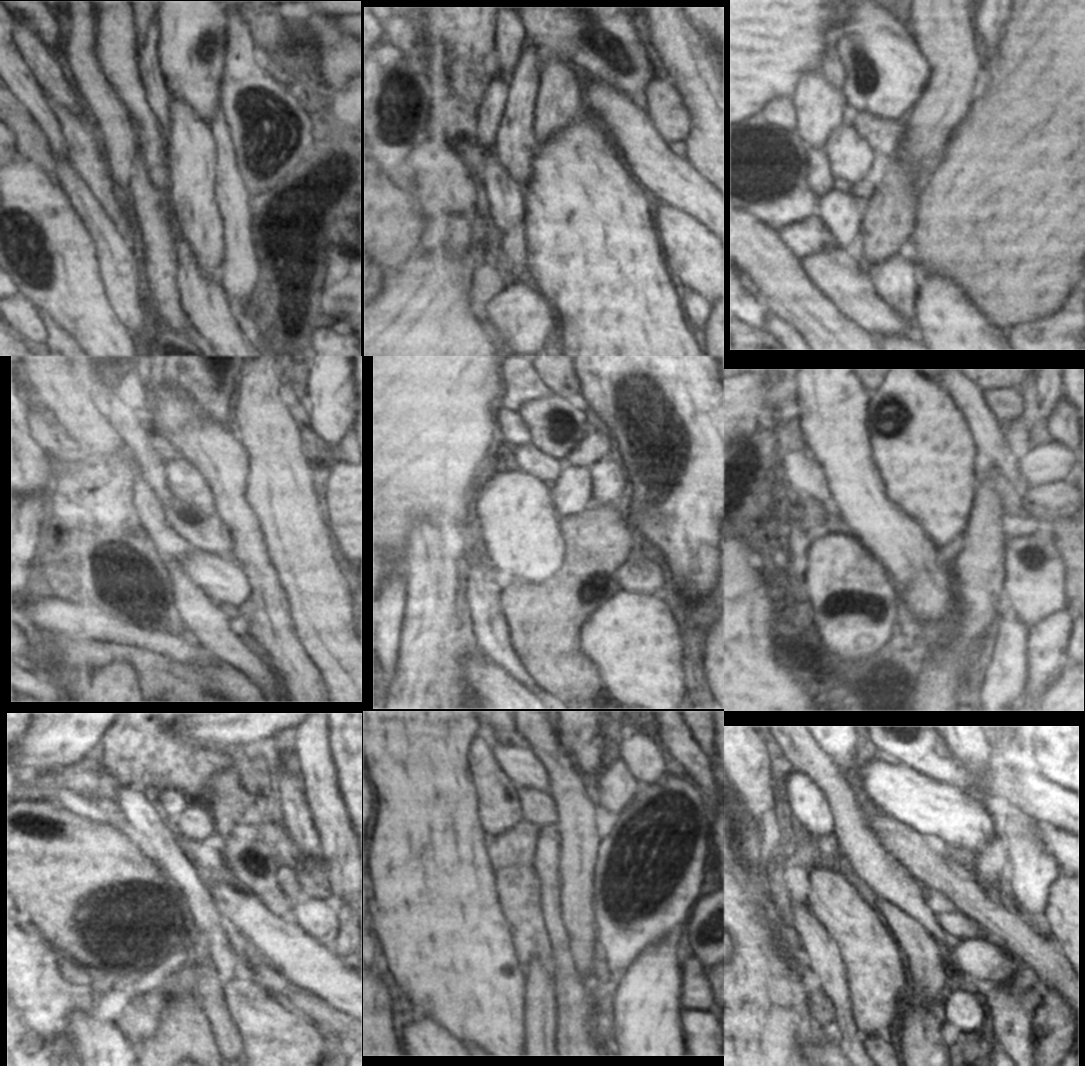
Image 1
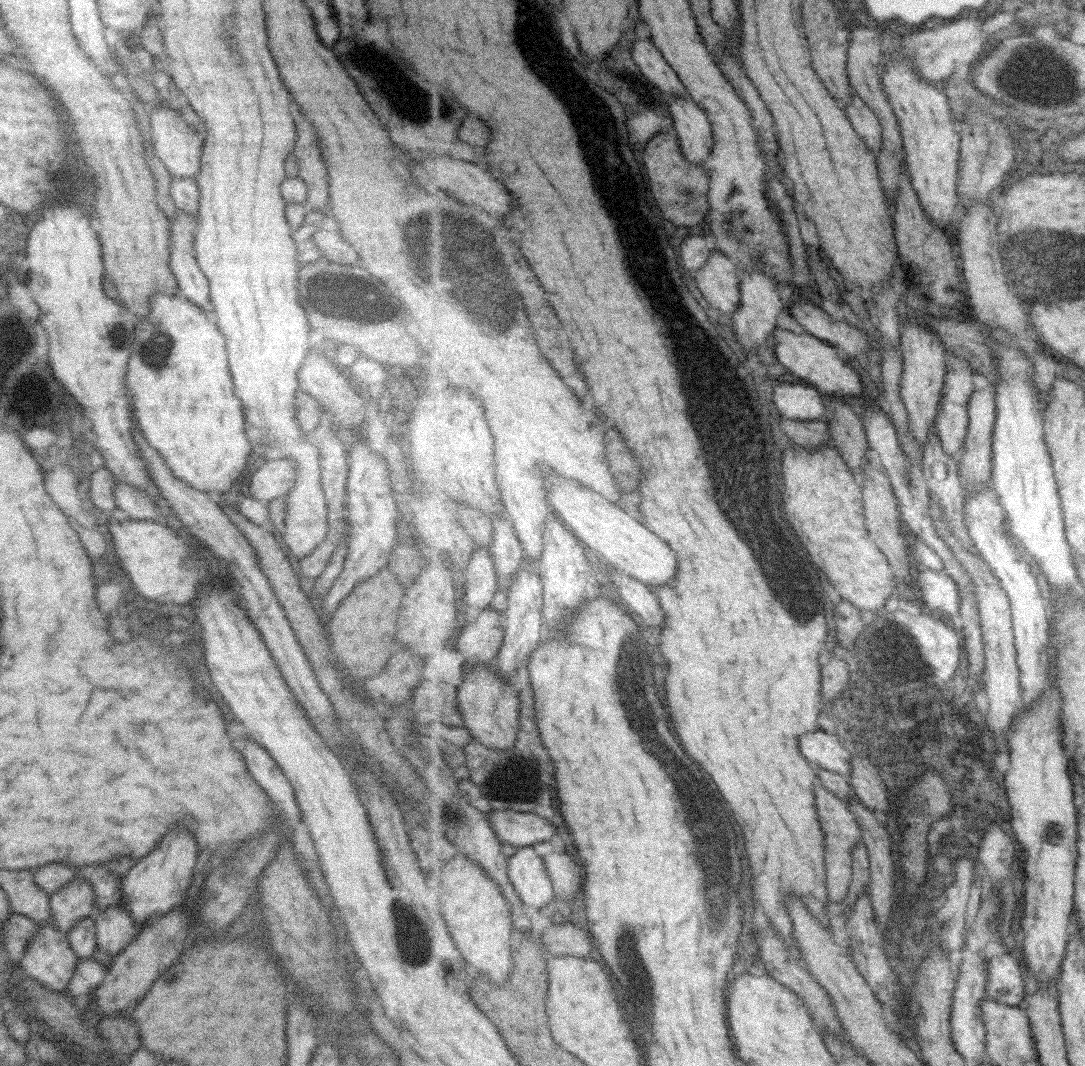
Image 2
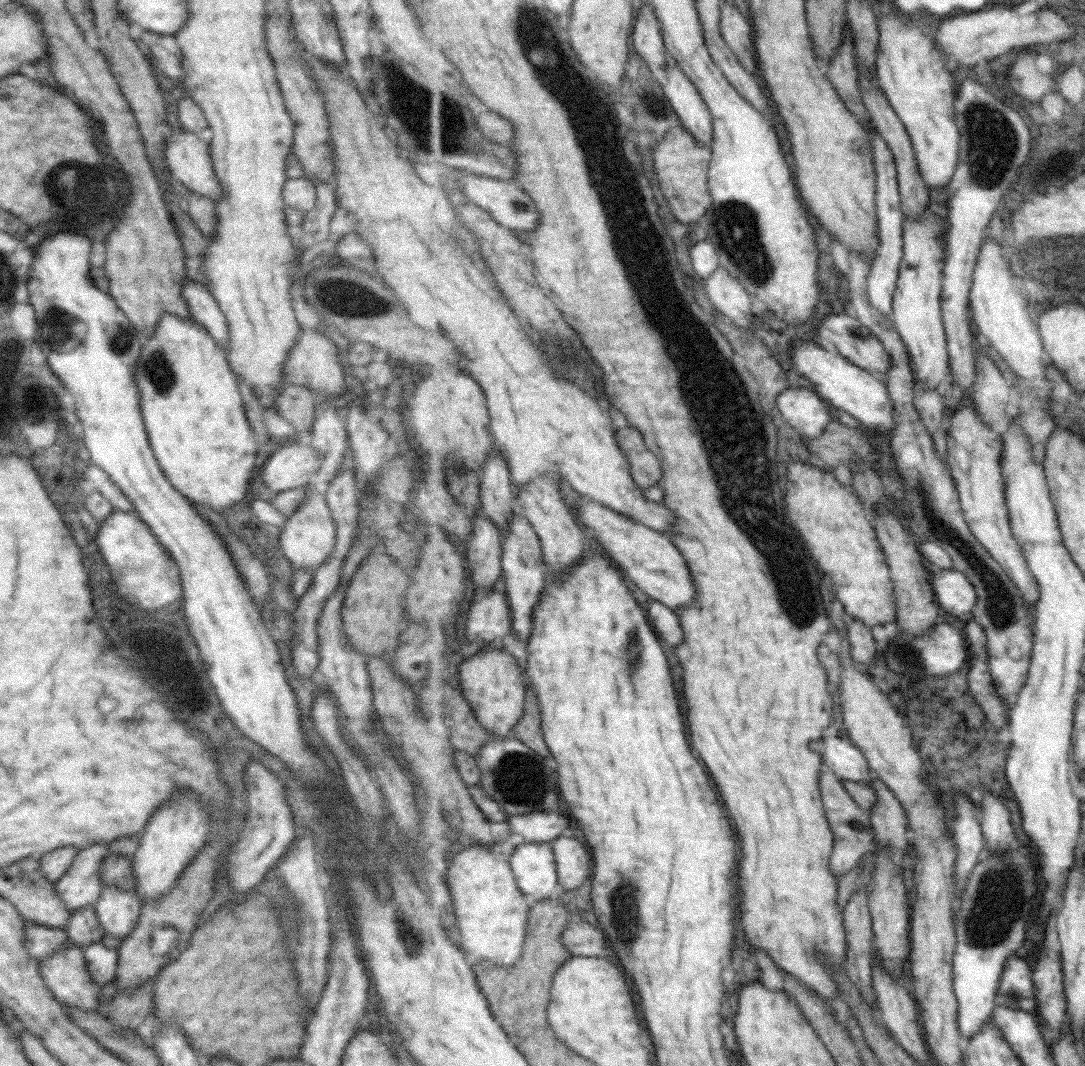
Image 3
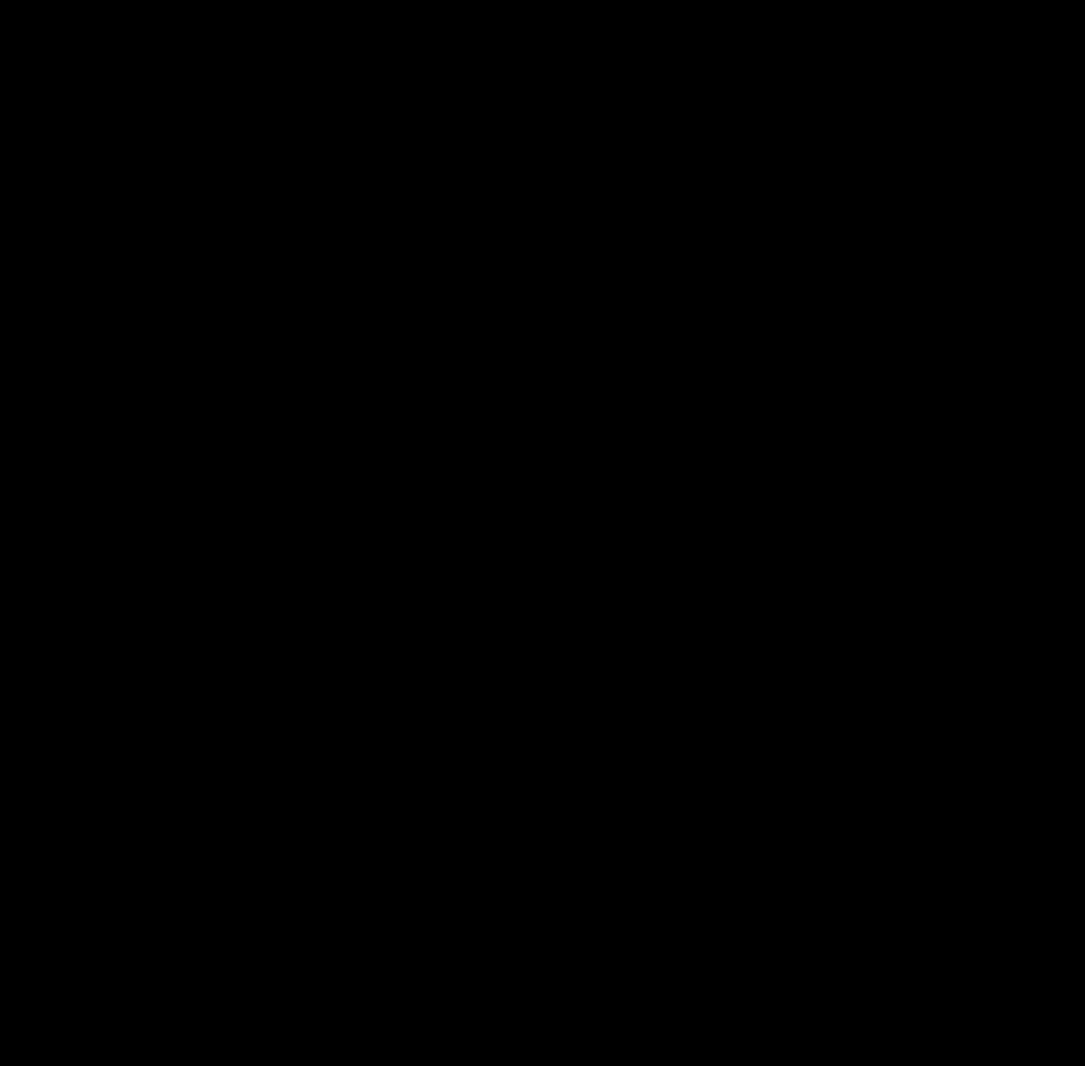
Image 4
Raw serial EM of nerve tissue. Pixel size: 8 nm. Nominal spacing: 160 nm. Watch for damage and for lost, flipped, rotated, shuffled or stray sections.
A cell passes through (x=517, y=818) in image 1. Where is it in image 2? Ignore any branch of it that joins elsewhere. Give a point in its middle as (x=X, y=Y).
(x=843, y=830)

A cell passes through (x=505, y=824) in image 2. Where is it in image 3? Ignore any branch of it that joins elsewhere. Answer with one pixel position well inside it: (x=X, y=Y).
(x=540, y=827)

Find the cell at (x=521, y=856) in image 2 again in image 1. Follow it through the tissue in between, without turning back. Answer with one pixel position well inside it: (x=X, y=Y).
(x=574, y=492)

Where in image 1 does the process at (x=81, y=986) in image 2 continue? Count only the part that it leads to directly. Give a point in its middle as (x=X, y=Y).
(x=841, y=213)

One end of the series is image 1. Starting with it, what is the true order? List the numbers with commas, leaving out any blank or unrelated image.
1, 3, 2

